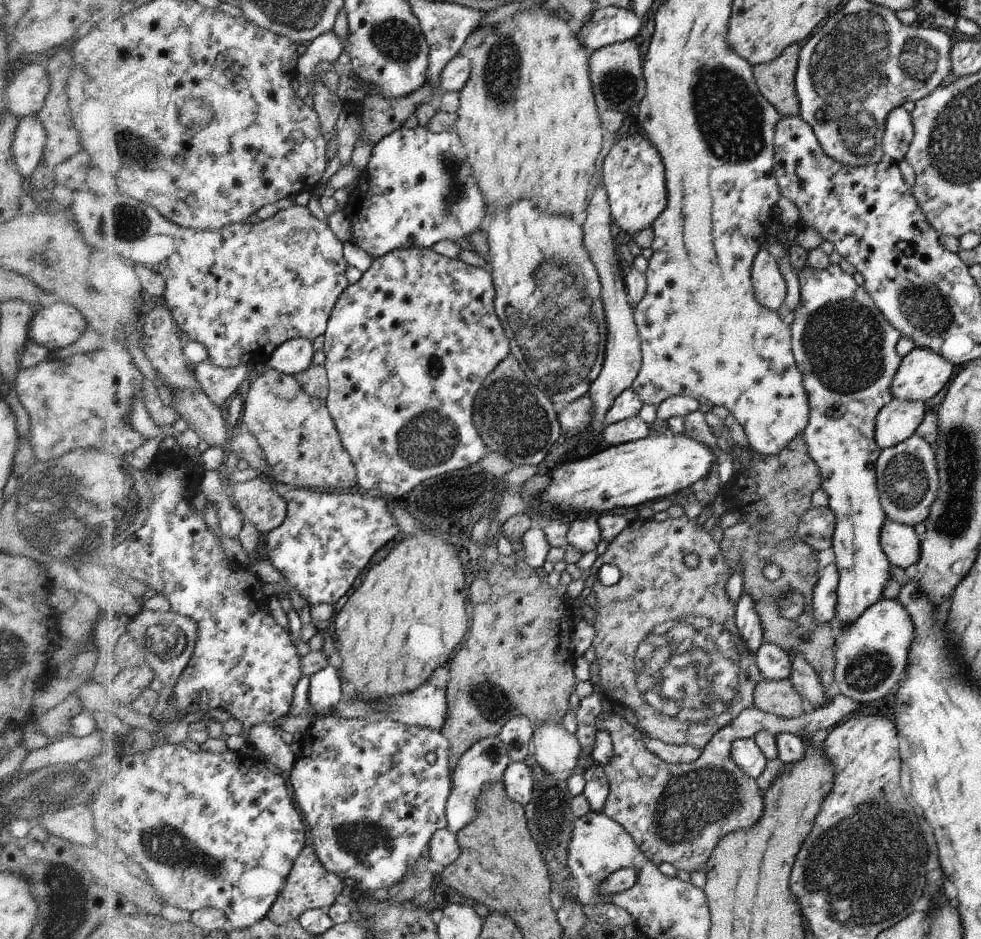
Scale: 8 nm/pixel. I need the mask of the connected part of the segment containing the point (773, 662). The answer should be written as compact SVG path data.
M762 643L756 654L756 666L763 679L783 680L790 677L790 658L781 644Z

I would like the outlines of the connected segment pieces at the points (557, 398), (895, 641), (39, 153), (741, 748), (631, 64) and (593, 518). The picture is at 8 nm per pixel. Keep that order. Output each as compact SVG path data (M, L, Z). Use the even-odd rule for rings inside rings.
M520 200L510 208L496 208L490 212L491 222L488 232L488 252L490 252L490 263L487 269L494 276L494 284L496 286L496 315L502 321L503 330L506 332L507 338L510 340L511 355L519 360L520 367L527 374L527 378L532 384L555 403L556 410L564 410L566 406L576 401L576 398L584 397L591 391L596 378L602 373L603 362L606 360L607 352L607 316L604 313L603 302L603 283L600 282L599 271L596 270L595 263L588 254L587 247L584 246L584 230L583 226L576 222L572 216L556 216L551 214L546 208L542 208L542 212L538 210L540 206L536 206L530 200Z
M881 599L856 622L840 625L834 638L834 679L841 695L869 706L890 699L910 662L912 642L915 642L914 620L897 599Z
M36 115L24 118L18 124L12 142L12 158L23 178L28 178L43 160L46 130Z
M753 738L732 742L732 759L749 778L756 778L766 769L767 759Z
M635 40L615 43L594 51L591 58L591 80L600 110L626 114L628 108L641 102L642 98L645 98L644 78L642 78L642 58Z
M596 514L576 516L569 523L567 542L569 547L581 553L597 550L602 540Z

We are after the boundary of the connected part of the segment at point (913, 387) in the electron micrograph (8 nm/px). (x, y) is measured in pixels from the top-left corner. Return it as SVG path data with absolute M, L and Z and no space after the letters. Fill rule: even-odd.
M915 347L903 358L891 394L900 400L921 401L927 405L954 377L955 367L940 354Z

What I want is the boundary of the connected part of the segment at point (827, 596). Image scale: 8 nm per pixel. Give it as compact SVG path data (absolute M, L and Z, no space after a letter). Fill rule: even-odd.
M832 562L822 571L820 583L813 591L813 599L810 600L816 622L820 624L834 622L838 584L838 570Z

